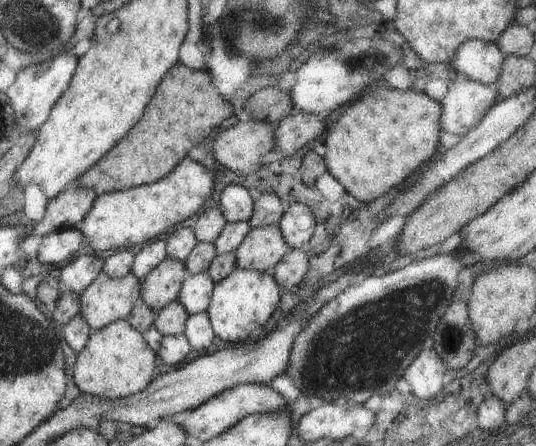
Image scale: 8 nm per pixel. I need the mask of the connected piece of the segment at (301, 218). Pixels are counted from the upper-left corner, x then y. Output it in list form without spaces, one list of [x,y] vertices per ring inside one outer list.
[[[289,203],[277,222],[278,230],[291,249],[298,249],[312,236],[315,218],[312,211],[302,203]]]

